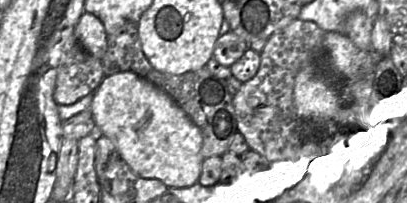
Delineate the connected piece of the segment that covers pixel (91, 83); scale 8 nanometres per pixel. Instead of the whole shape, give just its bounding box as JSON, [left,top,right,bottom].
[54,42,105,106]

